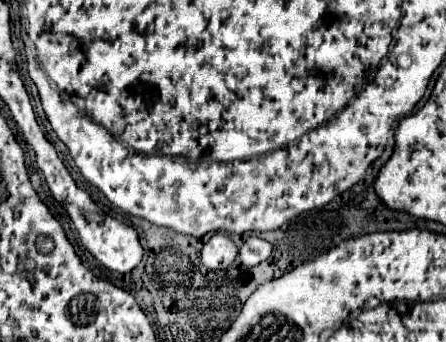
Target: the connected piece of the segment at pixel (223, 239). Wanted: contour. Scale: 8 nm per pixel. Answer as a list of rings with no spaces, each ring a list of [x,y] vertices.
[[[214,234],[202,248],[202,262],[208,270],[228,268],[236,256],[238,248],[226,234]]]

